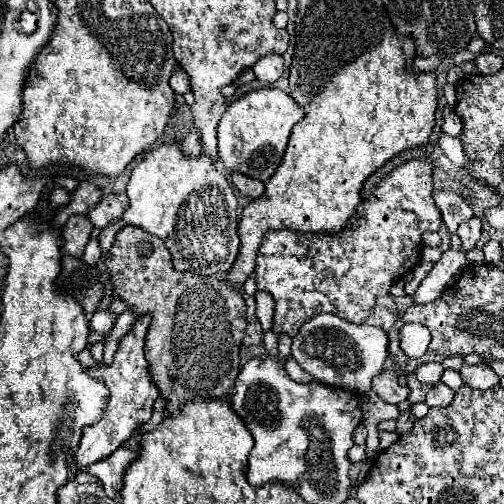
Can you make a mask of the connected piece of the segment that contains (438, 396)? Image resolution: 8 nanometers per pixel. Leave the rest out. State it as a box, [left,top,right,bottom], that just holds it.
[426,381,454,407]

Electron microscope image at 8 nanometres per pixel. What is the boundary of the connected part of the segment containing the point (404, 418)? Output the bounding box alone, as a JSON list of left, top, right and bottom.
[396,411,416,435]

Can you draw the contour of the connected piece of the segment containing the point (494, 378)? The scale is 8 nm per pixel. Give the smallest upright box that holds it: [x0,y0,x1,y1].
[460,363,500,391]

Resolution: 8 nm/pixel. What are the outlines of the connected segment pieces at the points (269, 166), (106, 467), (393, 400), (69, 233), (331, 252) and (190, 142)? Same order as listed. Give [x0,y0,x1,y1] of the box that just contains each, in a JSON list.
[[218,89,304,183],[84,447,134,499],[372,369,410,405],[62,215,94,257],[256,157,442,337],[182,127,202,157]]

